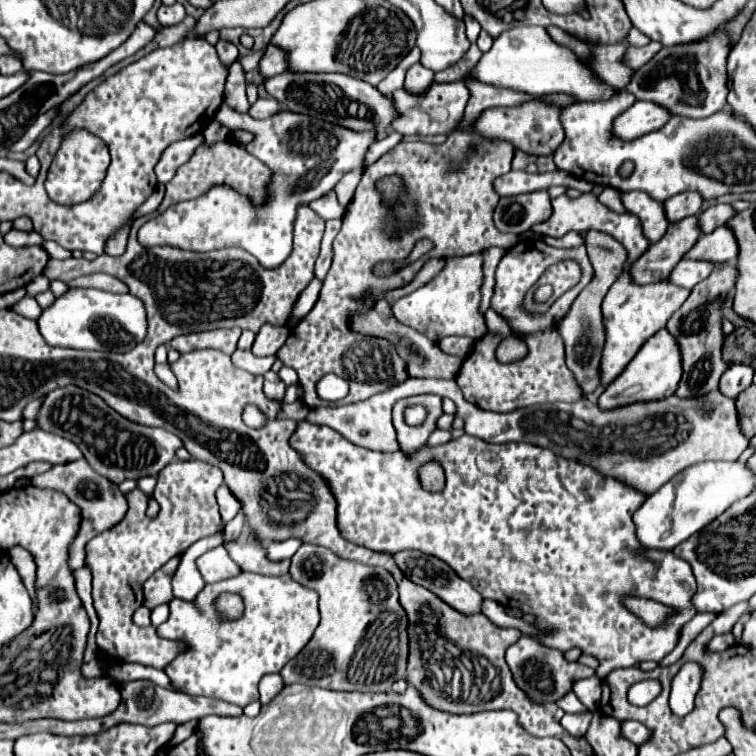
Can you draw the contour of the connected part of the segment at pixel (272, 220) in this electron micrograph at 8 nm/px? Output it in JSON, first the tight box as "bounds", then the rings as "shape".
{"bounds":[139,103,377,267],"shape":[[[222,103],[215,118],[229,129],[253,131],[255,139],[245,149],[273,169],[269,203],[253,209],[249,197],[241,197],[239,193],[233,193],[233,189],[217,185],[193,201],[171,205],[165,213],[149,219],[139,229],[141,245],[169,245],[197,253],[237,245],[255,255],[263,267],[277,267],[291,253],[297,205],[323,197],[345,173],[363,169],[365,153],[377,141],[377,131],[353,131],[291,111],[281,111],[269,119],[257,121],[249,113],[239,113]]]}

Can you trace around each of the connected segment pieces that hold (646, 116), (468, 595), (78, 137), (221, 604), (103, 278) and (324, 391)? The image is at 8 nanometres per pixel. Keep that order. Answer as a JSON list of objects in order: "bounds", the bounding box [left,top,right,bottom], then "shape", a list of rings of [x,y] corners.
[{"bounds":[615,101,671,141],"shape":[[[637,101],[615,121],[615,133],[621,139],[631,141],[645,133],[661,129],[669,119],[671,119],[671,113],[667,109],[661,109],[661,105],[651,101]]]},{"bounds":[393,551,483,615],"shape":[[[399,551],[393,555],[399,569],[405,573],[407,579],[411,579],[413,583],[419,583],[423,585],[425,589],[429,589],[431,593],[435,593],[439,599],[443,599],[449,607],[457,609],[459,613],[463,615],[477,615],[481,613],[481,605],[483,605],[483,599],[481,595],[465,581],[461,579],[447,563],[443,563],[441,559],[437,557],[431,557],[431,555],[425,555],[421,551]]]},{"bounds":[45,129,111,205],"shape":[[[75,129],[61,143],[61,149],[57,151],[53,165],[47,173],[45,191],[47,191],[49,199],[59,205],[75,205],[75,203],[83,203],[83,201],[91,199],[97,193],[97,189],[101,187],[109,163],[111,163],[111,159],[109,159],[107,145],[101,139],[93,137],[91,133],[85,133],[85,129]]]},{"bounds":[217,593,243,617],"shape":[[[225,593],[217,599],[217,609],[225,617],[241,617],[241,613],[243,613],[241,597],[235,597],[233,593]]]},{"bounds":[69,273,127,293],"shape":[[[93,273],[93,275],[83,275],[77,277],[69,283],[69,287],[93,287],[93,289],[101,289],[107,293],[127,293],[127,285],[121,283],[119,279],[107,275],[107,273]]]},{"bounds":[316,374,349,402],"shape":[[[327,374],[317,383],[316,390],[321,399],[336,402],[347,396],[349,384],[342,377]]]}]

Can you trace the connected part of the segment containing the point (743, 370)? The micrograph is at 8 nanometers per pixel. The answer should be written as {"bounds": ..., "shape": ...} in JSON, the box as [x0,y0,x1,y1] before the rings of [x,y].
{"bounds":[719,363,755,399],"shape":[[[743,363],[729,365],[729,369],[723,373],[721,383],[719,383],[721,393],[735,399],[743,389],[747,389],[751,385],[753,373],[755,373],[755,369],[751,365],[743,365]]]}

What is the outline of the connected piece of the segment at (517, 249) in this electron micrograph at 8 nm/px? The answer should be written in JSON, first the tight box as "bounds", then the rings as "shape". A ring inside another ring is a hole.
{"bounds":[491,239,593,333],"shape":[[[527,239],[527,241],[519,241],[499,263],[497,267],[497,289],[495,289],[495,295],[493,295],[493,301],[491,301],[491,307],[501,315],[501,317],[509,317],[509,323],[515,331],[519,333],[531,333],[531,331],[539,331],[539,329],[547,329],[547,327],[555,327],[561,317],[569,311],[569,305],[573,303],[573,299],[577,297],[581,285],[587,285],[593,277],[593,267],[589,265],[589,259],[585,255],[585,247],[575,247],[575,249],[555,249],[555,247],[549,247],[547,243],[537,243],[535,239]],[[565,259],[573,259],[575,263],[579,263],[581,267],[581,279],[579,283],[569,289],[567,293],[563,293],[553,305],[551,309],[545,313],[545,315],[529,315],[521,303],[523,303],[523,297],[525,293],[537,283],[537,279],[555,263],[561,263]]]}

